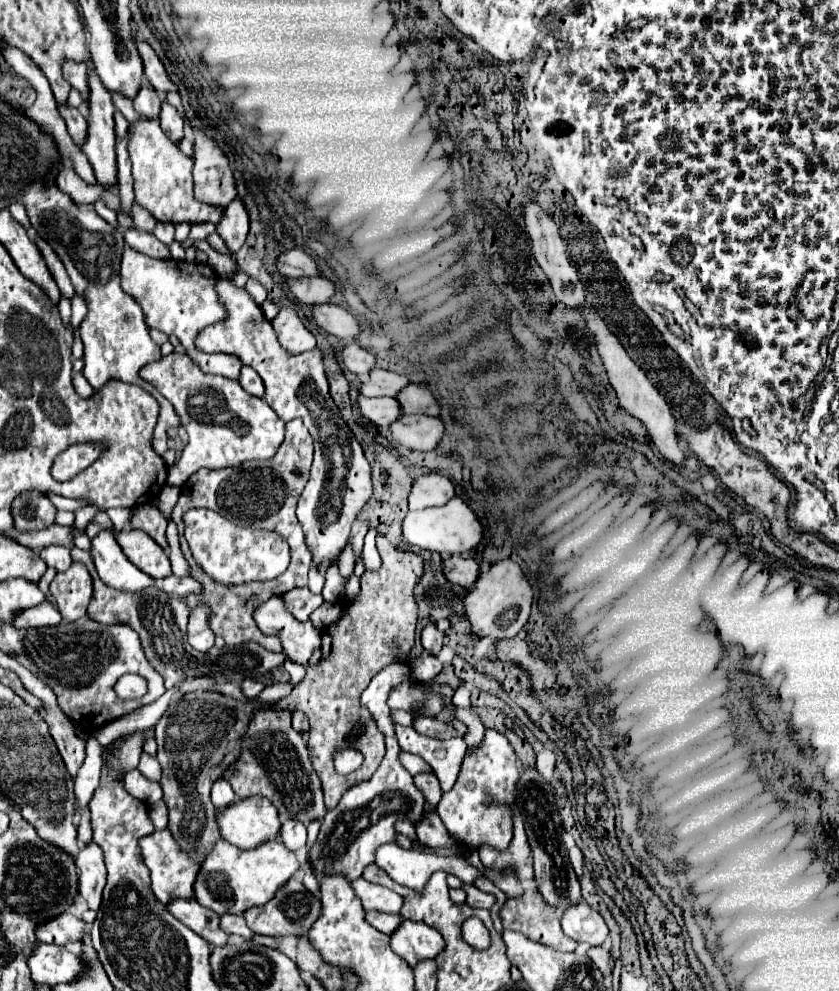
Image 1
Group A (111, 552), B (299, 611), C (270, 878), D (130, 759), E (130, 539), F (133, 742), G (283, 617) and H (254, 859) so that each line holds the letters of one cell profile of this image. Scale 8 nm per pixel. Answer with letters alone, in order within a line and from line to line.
A
B
C H
D F
E
G

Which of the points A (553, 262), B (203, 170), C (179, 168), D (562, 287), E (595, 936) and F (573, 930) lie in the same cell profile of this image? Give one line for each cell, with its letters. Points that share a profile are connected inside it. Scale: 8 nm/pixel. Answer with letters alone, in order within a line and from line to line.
A D
B
C
E F

